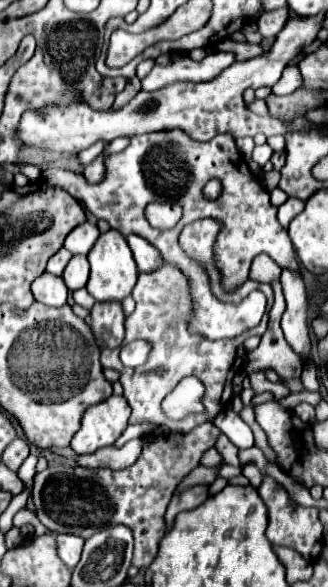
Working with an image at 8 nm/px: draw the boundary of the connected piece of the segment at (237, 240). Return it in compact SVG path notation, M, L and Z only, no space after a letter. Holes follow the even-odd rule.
M180 128L140 134L132 136L128 148L108 156L104 164L106 176L100 184L88 184L82 174L52 166L42 168L40 176L50 186L62 188L76 200L84 202L98 220L106 220L110 228L118 230L120 234L142 234L142 238L150 240L160 250L164 260L176 264L190 278L200 278L200 272L192 266L194 262L190 262L188 254L182 250L178 236L186 224L200 218L218 218L222 220L222 224L226 224L226 230L220 232L216 242L216 266L224 274L226 290L232 292L248 278L252 258L262 252L274 258L278 266L298 270L292 240L276 218L276 208L270 204L268 190L264 182L254 172L250 172L246 160L242 160L232 134L218 134L208 142L192 140ZM210 178L218 178L222 182L222 194L216 200L206 200L202 196L202 186ZM150 202L180 204L184 214L180 222L170 230L154 228L144 216L144 210Z

